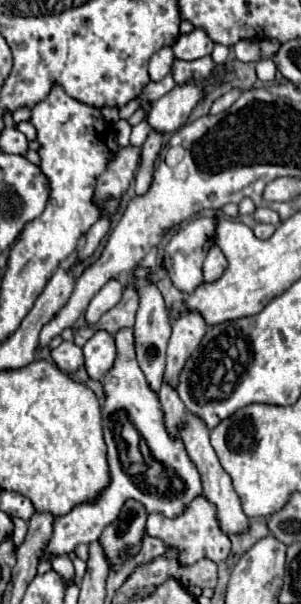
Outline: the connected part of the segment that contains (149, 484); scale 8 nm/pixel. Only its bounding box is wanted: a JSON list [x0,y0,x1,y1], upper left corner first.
[40,329,202,561]

